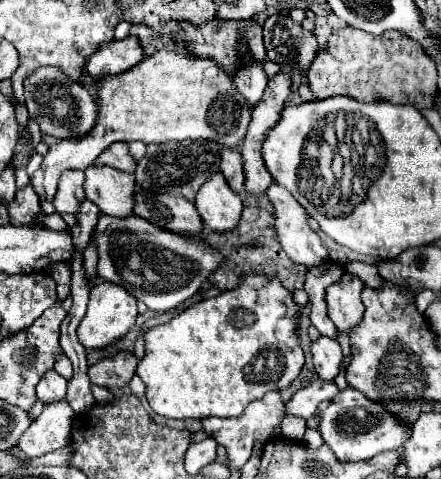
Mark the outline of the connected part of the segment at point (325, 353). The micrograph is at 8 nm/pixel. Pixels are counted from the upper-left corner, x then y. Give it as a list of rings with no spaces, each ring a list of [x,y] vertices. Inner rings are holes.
[[[321,336],[317,342],[311,342],[311,354],[319,378],[325,382],[333,382],[339,376],[341,362],[343,362],[339,342]]]

